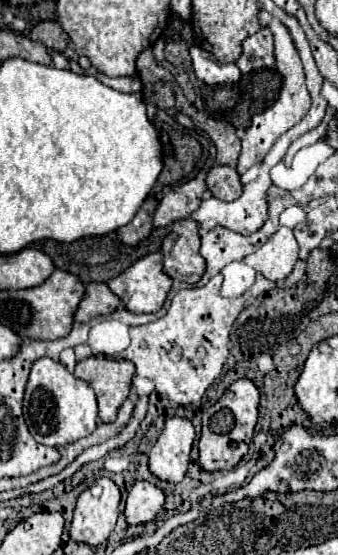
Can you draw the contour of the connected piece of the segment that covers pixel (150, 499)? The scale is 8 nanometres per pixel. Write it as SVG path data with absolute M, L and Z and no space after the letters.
M139 480L133 484L125 504L125 518L129 524L143 524L157 516L165 504L165 494L159 486Z

